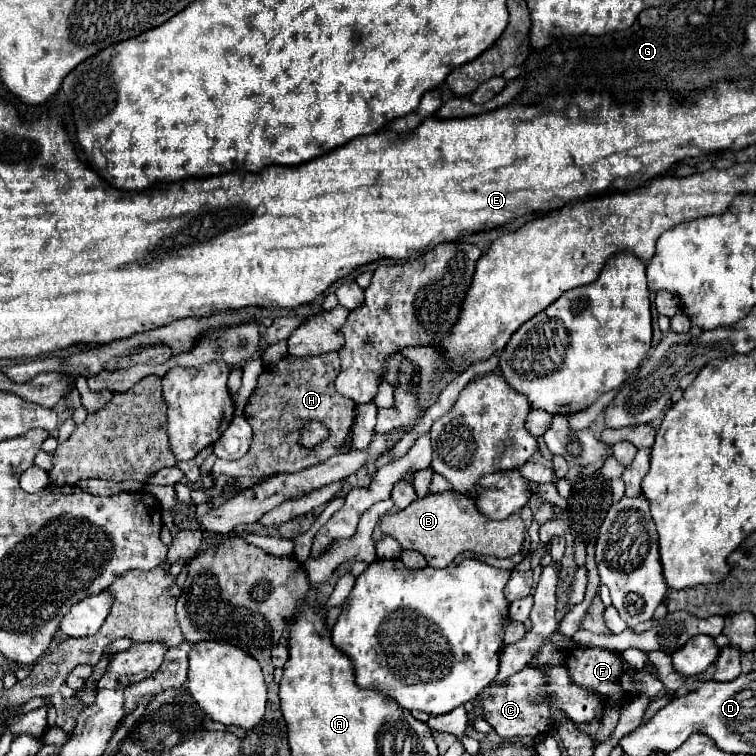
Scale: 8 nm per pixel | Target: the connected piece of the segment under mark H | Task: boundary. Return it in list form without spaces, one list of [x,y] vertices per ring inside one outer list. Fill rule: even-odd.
[[[338,353],[316,357],[282,359],[278,365],[266,365],[258,377],[258,385],[248,399],[244,417],[252,427],[252,445],[240,461],[230,465],[214,465],[216,473],[228,473],[232,479],[262,479],[276,473],[294,473],[312,465],[324,463],[346,443],[354,423],[356,403],[334,389],[334,379],[340,371]],[[306,421],[320,421],[330,429],[330,439],[308,451],[298,443],[298,431]]]

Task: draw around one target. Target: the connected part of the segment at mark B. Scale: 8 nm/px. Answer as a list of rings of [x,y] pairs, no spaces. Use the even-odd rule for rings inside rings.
[[[456,491],[430,493],[424,499],[412,501],[402,511],[386,513],[380,519],[380,527],[384,535],[390,535],[400,541],[402,549],[420,551],[430,567],[448,567],[454,557],[462,551],[474,551],[478,555],[494,555],[494,557],[512,557],[522,549],[526,527],[518,513],[506,517],[504,521],[494,521],[482,515],[474,507],[474,499],[460,495]]]

